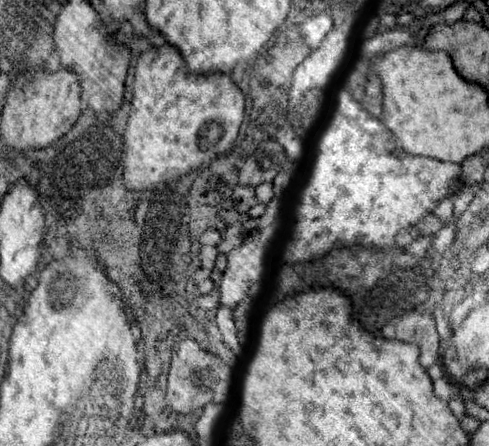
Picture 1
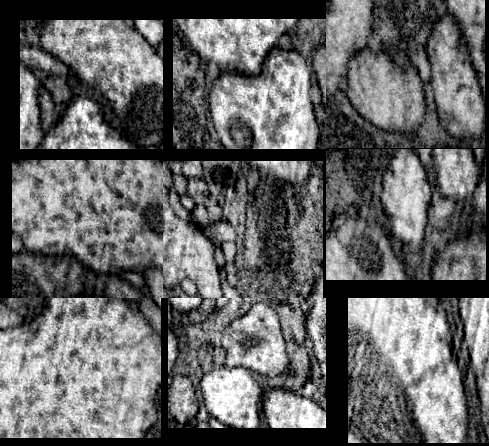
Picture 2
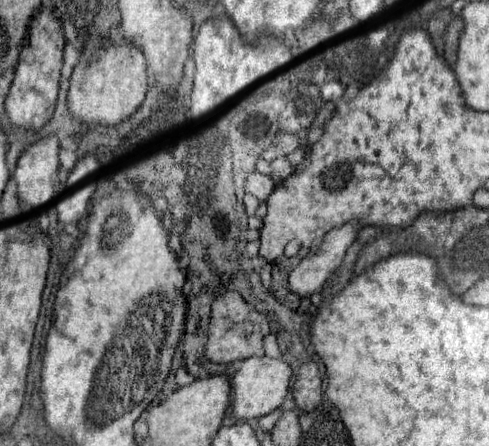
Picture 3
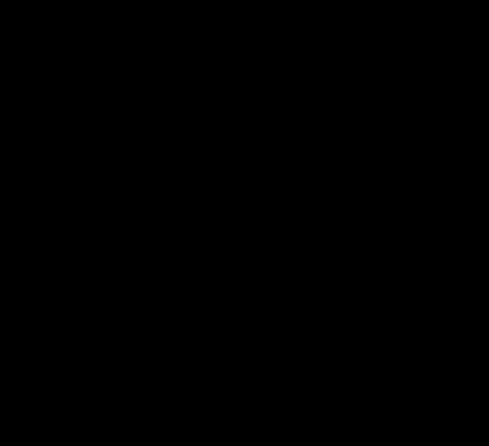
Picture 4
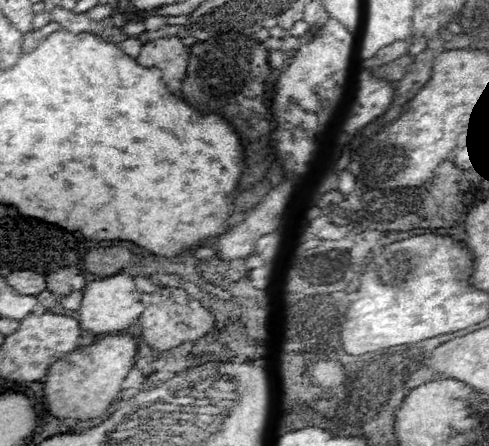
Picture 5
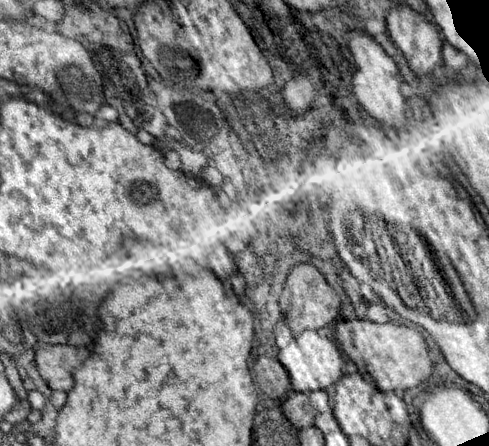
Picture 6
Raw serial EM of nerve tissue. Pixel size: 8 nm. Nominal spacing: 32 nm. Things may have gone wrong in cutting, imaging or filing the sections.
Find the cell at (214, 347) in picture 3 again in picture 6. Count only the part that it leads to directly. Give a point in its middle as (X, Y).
(309, 302)

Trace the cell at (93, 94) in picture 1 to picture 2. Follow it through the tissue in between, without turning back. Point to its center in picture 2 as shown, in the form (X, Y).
(343, 28)

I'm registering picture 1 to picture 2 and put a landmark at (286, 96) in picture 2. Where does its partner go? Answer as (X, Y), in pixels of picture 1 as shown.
(160, 91)

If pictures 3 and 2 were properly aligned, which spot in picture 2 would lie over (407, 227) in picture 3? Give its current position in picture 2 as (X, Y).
(89, 269)

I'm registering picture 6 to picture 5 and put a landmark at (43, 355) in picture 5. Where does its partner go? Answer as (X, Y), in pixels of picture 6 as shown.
(378, 404)

